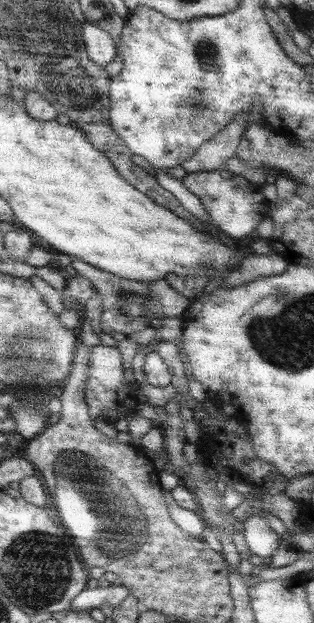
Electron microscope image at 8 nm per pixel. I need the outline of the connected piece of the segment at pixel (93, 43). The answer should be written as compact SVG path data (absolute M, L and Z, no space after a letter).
M83 25L83 43L88 58L100 68L106 68L117 57L117 47L110 34L96 25Z

